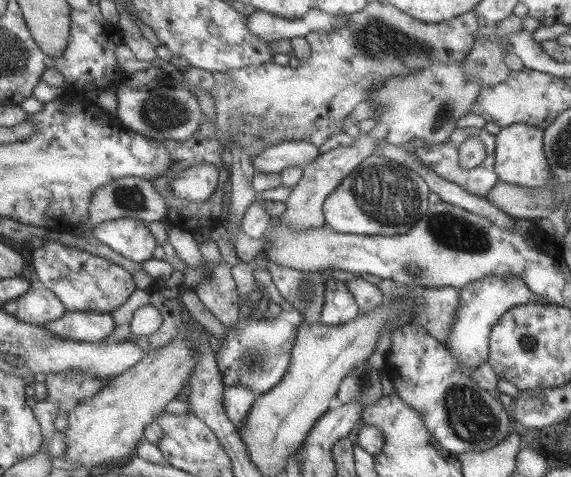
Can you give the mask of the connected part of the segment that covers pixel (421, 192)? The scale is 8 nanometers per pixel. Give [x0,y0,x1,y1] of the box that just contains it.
[325,153,430,235]

